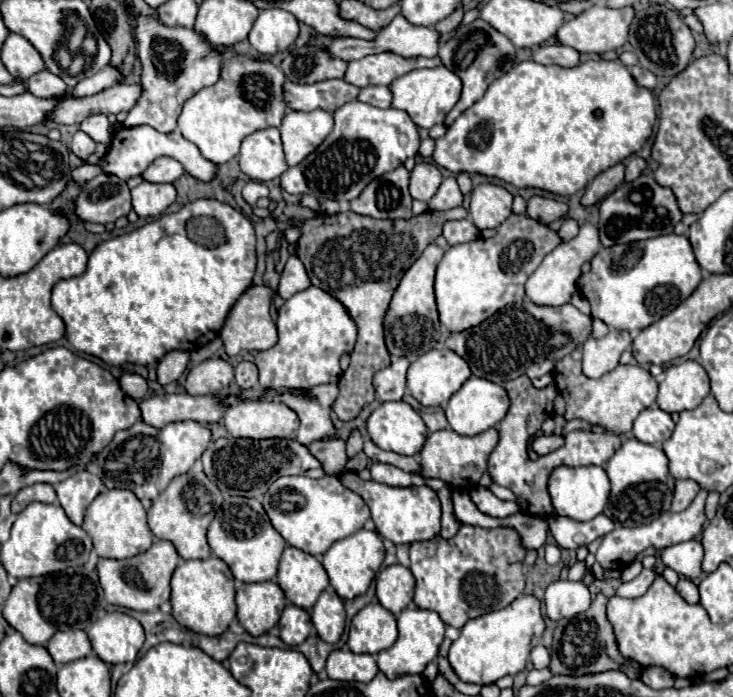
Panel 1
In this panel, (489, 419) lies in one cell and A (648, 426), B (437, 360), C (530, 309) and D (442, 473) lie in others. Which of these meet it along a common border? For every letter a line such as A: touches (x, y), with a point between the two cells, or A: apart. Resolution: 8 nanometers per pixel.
A: apart
B: touches (456, 390)
C: touches (487, 378)
D: touches (470, 435)

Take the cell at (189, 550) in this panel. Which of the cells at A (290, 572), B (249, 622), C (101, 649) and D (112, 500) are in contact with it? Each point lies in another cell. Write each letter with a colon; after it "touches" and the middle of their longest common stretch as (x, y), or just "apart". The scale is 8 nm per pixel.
A: apart
B: apart
C: apart
D: touches (148, 524)

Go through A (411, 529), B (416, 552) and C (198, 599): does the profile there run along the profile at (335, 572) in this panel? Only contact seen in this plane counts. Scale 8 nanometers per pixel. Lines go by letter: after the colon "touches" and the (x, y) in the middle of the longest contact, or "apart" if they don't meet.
A: touches (379, 533)
B: apart
C: apart

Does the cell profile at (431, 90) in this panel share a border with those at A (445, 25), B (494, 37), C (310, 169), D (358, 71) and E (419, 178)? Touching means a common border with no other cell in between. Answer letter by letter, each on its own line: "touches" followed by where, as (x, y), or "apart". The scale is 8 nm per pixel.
A: apart
B: touches (461, 88)
C: touches (407, 114)
D: touches (413, 70)
E: apart

